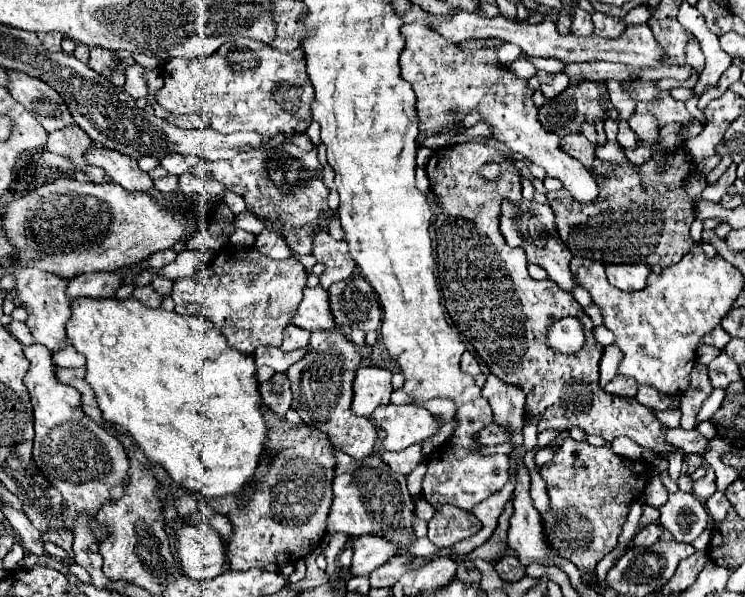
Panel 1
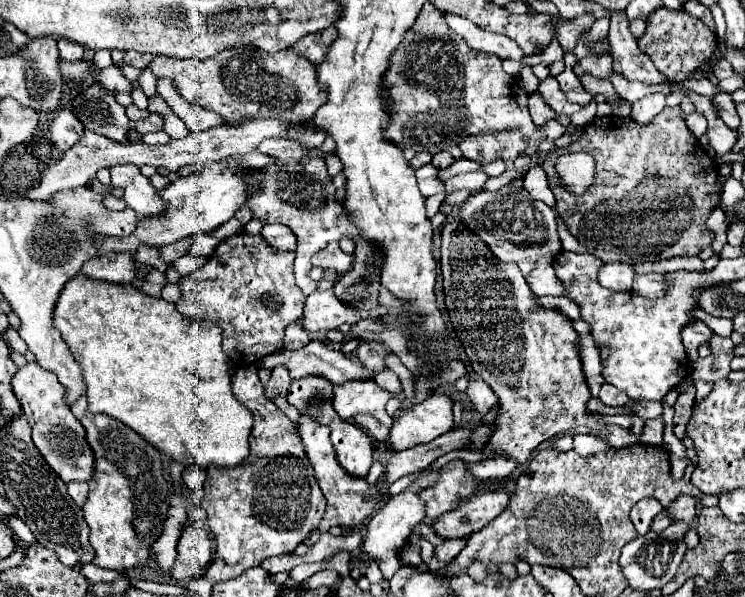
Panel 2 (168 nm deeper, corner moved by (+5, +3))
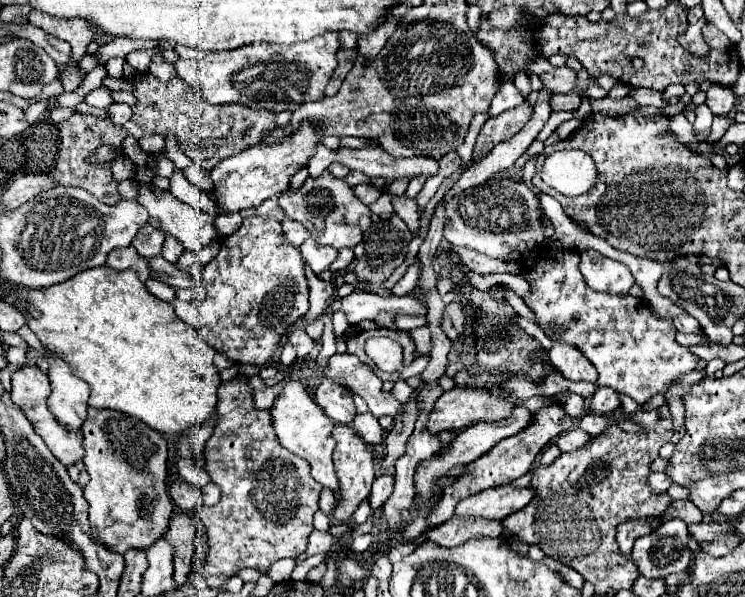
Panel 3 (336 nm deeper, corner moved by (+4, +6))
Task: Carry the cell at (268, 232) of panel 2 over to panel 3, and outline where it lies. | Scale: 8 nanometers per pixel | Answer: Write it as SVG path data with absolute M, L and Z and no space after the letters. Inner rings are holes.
M284 219L284 221L282 221L282 227L284 227L284 235L286 235L286 239L288 239L294 247L300 247L300 245L306 241L306 237L310 237L310 233L306 235L306 227L300 225L298 221Z

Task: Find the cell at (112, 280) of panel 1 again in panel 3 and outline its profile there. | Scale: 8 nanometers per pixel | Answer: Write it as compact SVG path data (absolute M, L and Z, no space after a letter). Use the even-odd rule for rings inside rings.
M130 245L130 247L122 247L122 249L114 249L108 255L106 261L108 267L116 269L116 271L124 271L124 269L134 269L140 277L140 281L146 281L150 277L150 267L146 263L144 257L138 255L138 251Z

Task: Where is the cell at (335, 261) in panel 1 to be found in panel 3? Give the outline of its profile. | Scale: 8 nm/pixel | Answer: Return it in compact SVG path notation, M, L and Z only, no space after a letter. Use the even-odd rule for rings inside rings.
M306 239L300 247L300 253L302 253L304 265L308 265L314 273L328 269L330 263L338 257L338 251L334 251L334 247L322 247L314 243L314 239Z

